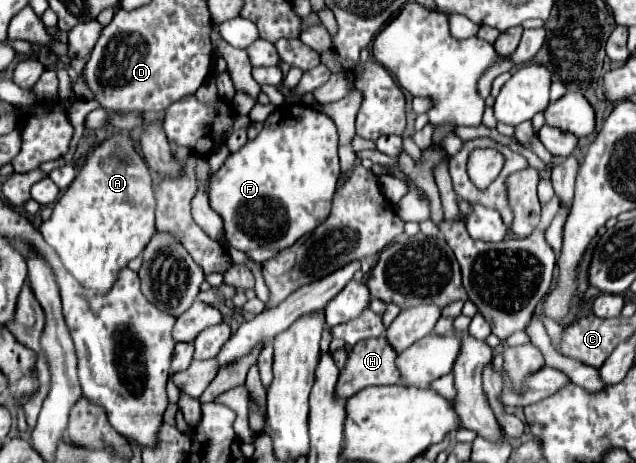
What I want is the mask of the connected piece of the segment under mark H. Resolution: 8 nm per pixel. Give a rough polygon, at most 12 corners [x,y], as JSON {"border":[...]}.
{"border":[[384,336],[360,340],[340,370],[336,398],[396,384]]}

